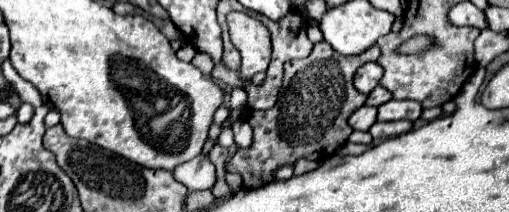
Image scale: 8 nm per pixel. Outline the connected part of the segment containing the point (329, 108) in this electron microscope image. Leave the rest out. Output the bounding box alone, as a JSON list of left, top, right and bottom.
[226,42,378,188]

